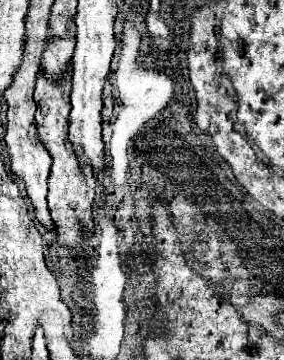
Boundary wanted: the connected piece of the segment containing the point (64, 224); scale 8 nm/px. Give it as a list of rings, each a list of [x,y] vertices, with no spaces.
[[[40,70],[36,78],[36,90],[34,90],[34,100],[38,104],[36,110],[36,124],[40,138],[44,146],[48,148],[52,156],[52,170],[48,178],[48,206],[50,206],[50,216],[56,222],[56,232],[58,232],[58,242],[70,248],[76,248],[82,240],[84,234],[90,232],[92,224],[92,202],[96,194],[96,178],[92,172],[92,166],[80,164],[76,150],[68,138],[68,114],[70,114],[70,74],[64,72],[56,82],[46,78],[46,72]]]

